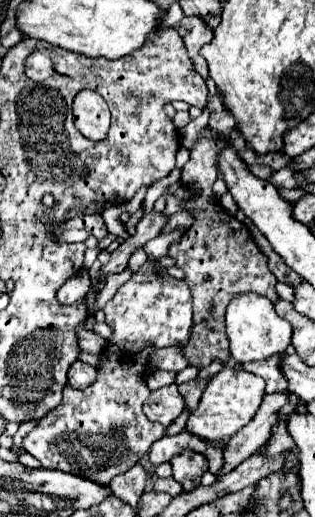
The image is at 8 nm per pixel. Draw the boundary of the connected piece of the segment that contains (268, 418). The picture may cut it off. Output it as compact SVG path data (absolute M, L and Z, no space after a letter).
M274 393L274 395L264 397L258 413L254 415L254 421L250 421L250 425L246 425L246 429L234 435L224 447L224 465L216 473L216 479L222 479L224 475L228 475L232 469L236 469L244 459L254 455L258 447L262 447L268 441L270 429L278 421L276 413L286 403L288 403L286 393Z

